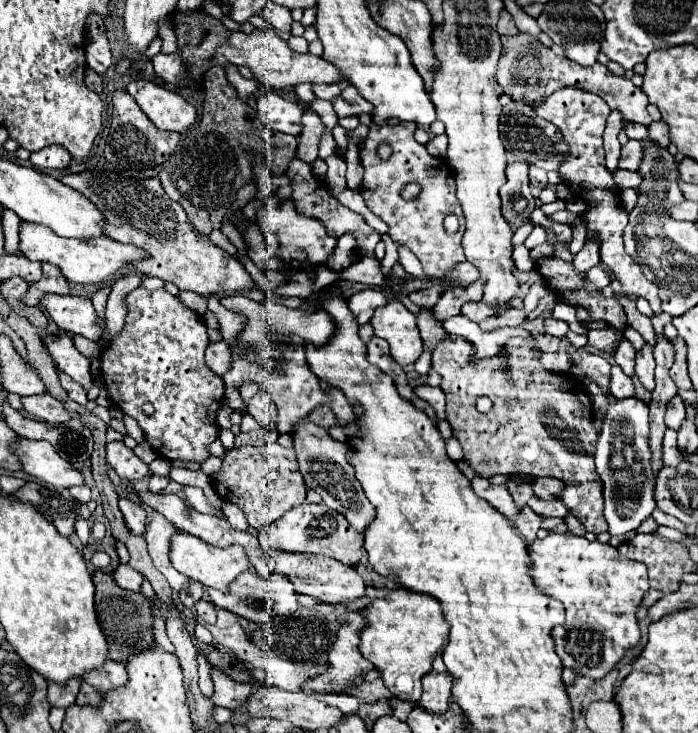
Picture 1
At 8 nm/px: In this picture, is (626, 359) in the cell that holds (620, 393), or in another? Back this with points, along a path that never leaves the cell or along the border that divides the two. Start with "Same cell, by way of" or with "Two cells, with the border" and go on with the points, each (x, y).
Two cells, with the border (616, 364), (619, 367), (622, 367), (622, 370), (625, 372), (625, 375), (632, 377)

